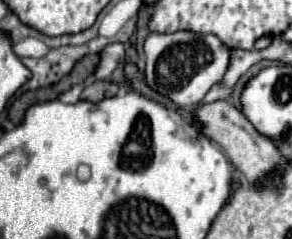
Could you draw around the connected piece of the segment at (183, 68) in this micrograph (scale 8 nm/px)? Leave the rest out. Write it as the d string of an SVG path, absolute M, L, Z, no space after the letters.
M194 31L150 33L144 43L144 55L148 85L154 91L170 97L178 107L192 107L202 103L210 87L224 77L230 63L230 49L216 35Z

